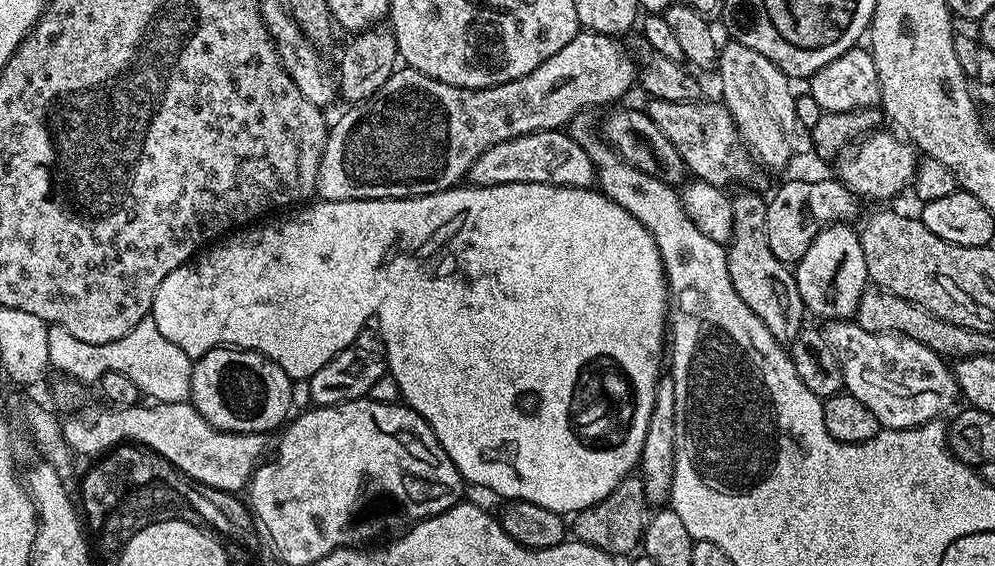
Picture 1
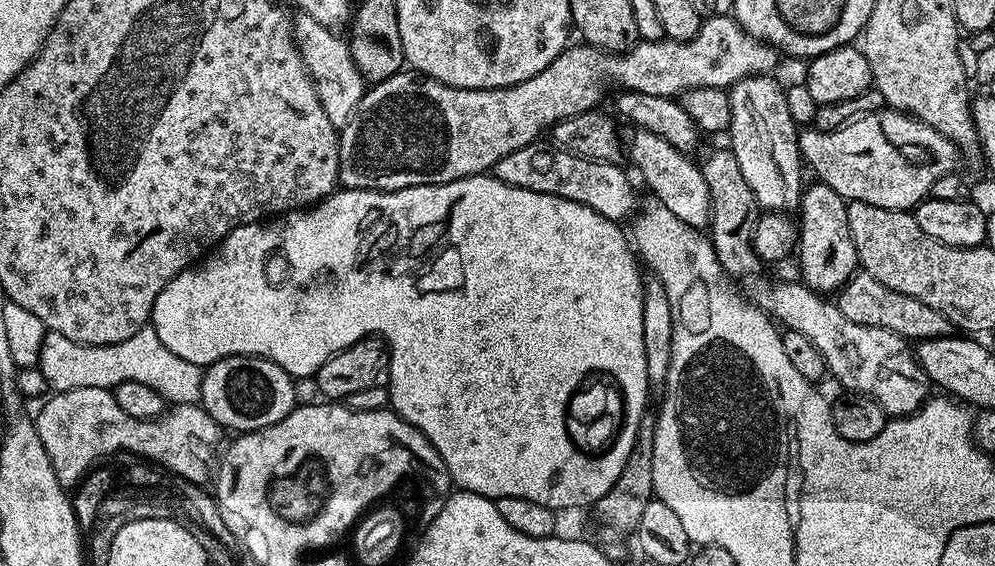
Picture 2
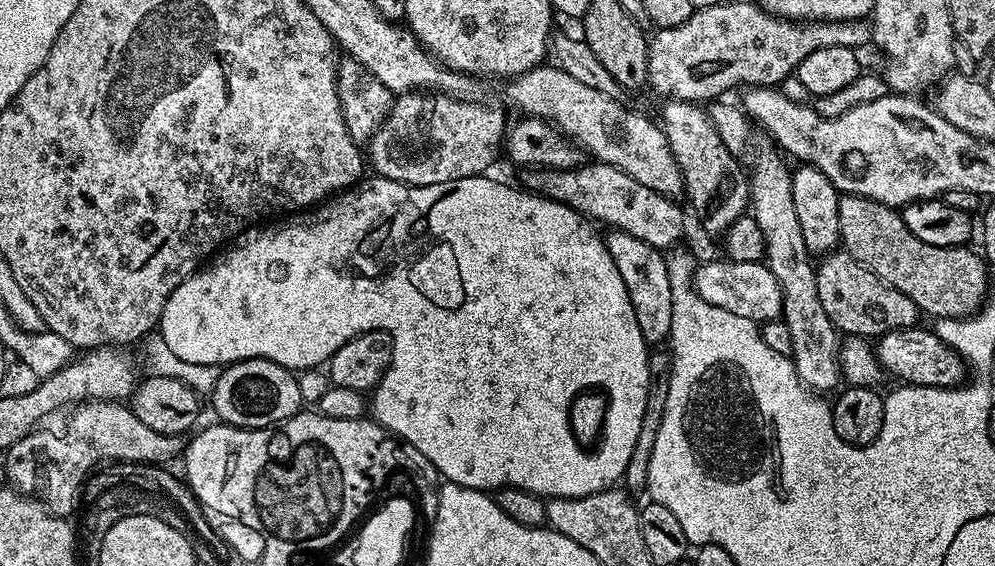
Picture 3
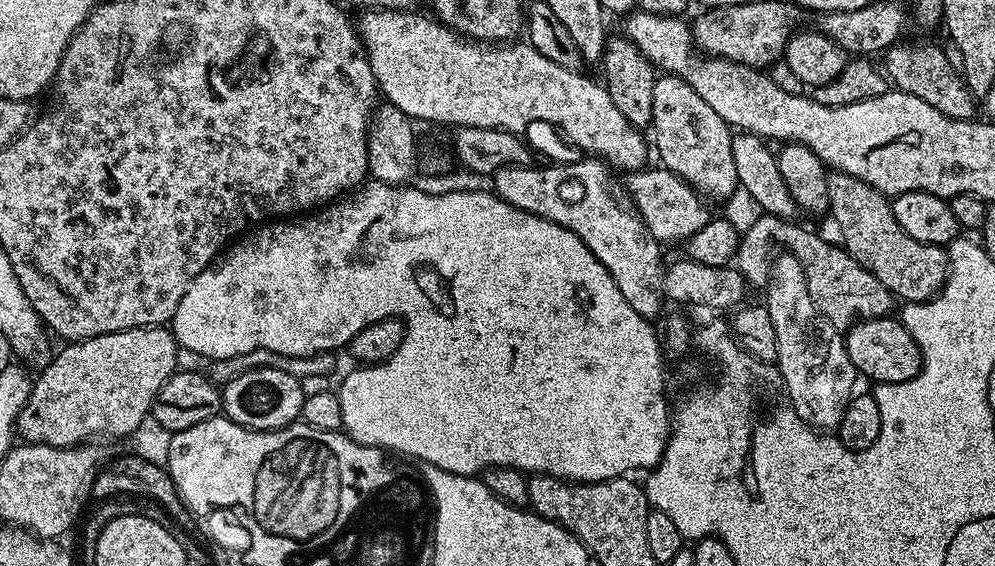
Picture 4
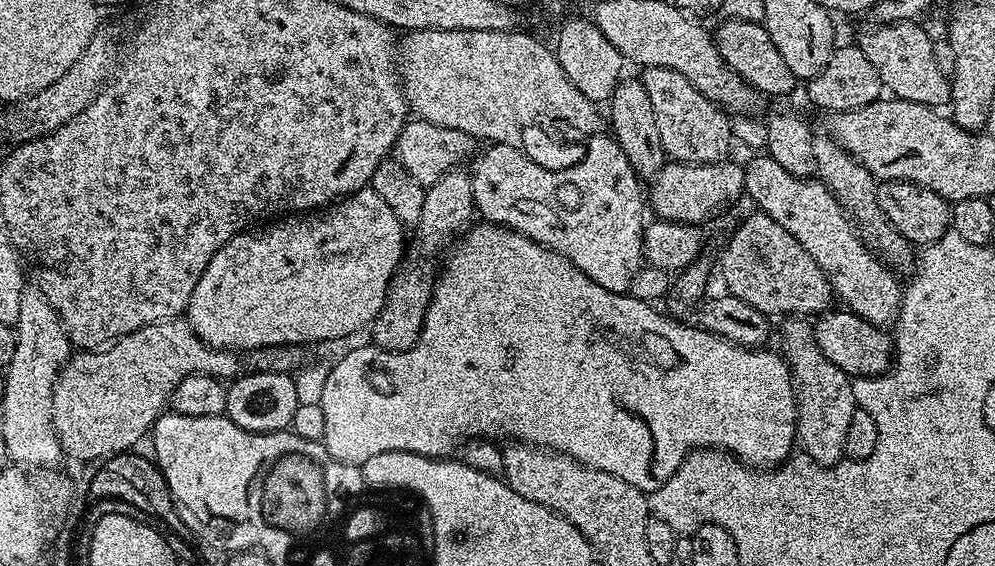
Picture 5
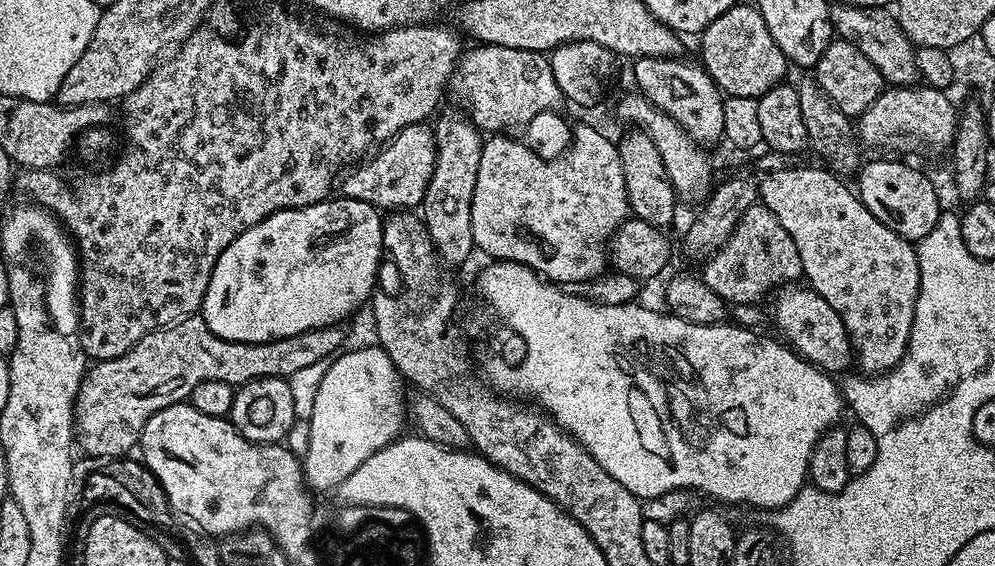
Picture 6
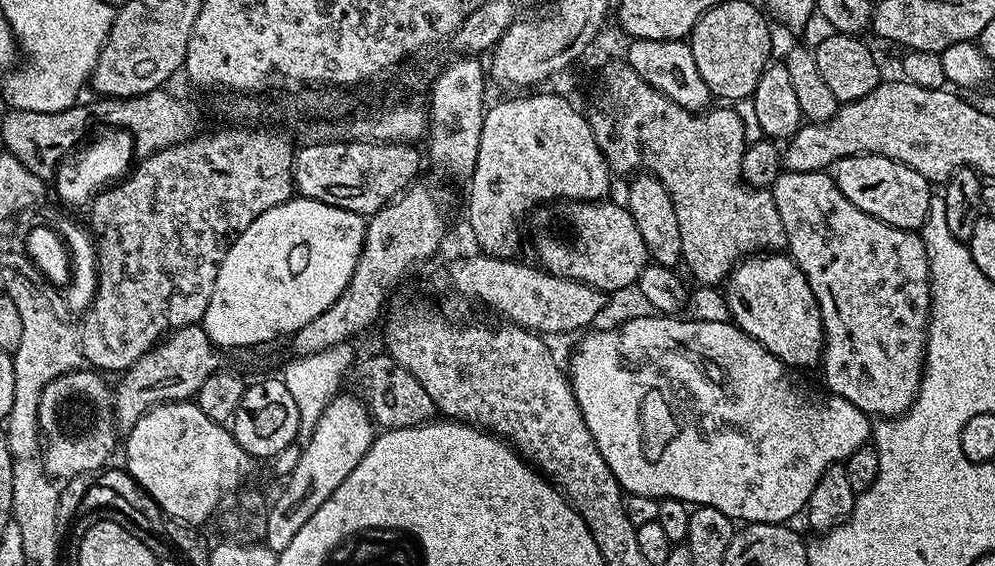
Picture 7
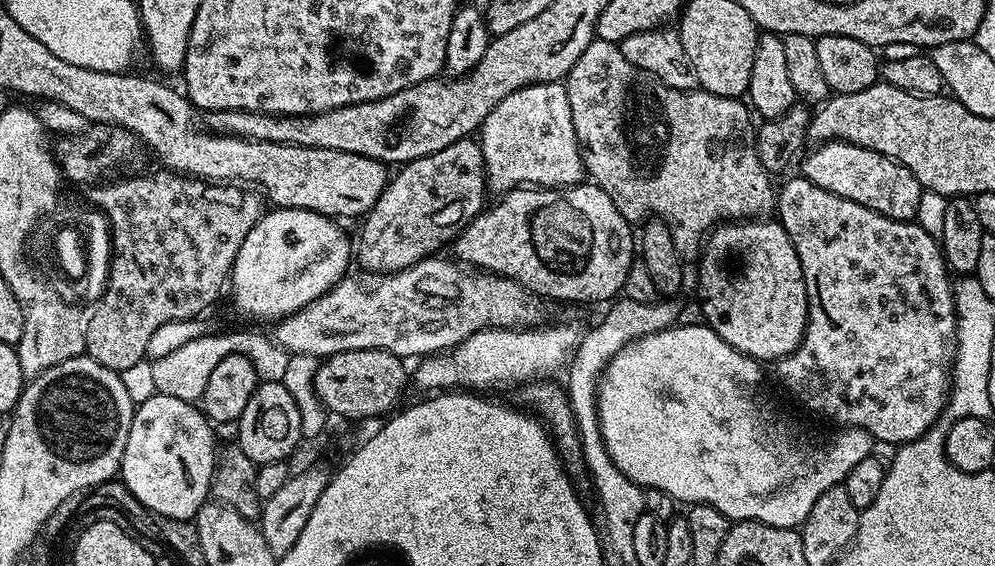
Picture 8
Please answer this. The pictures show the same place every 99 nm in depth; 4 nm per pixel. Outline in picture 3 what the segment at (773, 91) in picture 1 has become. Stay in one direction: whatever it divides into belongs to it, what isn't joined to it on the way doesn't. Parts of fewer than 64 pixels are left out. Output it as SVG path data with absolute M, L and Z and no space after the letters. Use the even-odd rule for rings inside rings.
M779 151L776 152L762 153L757 158L756 165L750 168L750 212L764 235L764 255L768 269L774 274L774 278L778 278L778 286L782 290L782 319L790 330L792 365L796 368L798 378L808 389L816 394L828 394L824 392L831 388L839 389L842 384L842 336L836 331L830 318L826 318L826 310L822 310L816 281L817 265L814 263L813 253L806 246L806 238L802 238L802 226L798 226L798 210L794 210L792 172L784 165L785 157Z

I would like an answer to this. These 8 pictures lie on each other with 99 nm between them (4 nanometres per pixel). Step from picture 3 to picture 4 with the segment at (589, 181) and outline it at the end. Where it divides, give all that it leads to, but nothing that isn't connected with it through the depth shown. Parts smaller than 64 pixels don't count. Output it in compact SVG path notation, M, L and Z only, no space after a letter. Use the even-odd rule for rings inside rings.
M641 169L632 178L634 179L634 202L632 201L632 204L637 215L651 230L651 236L661 244L687 241L709 222L710 213L705 208L707 207L705 201L684 180L668 169L650 169Z

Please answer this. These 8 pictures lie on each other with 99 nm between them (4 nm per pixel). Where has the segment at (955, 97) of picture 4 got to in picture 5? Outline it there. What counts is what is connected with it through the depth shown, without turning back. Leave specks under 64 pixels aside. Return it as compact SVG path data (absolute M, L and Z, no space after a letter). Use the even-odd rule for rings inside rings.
M914 20L893 24L877 23L876 28L868 28L858 37L858 43L862 54L866 54L866 58L870 58L870 63L874 65L874 70L878 70L878 78L882 78L885 89L895 99L939 109L940 104L949 103L950 80L942 74L942 70L938 70L933 37L928 37L928 32L922 25L923 23Z

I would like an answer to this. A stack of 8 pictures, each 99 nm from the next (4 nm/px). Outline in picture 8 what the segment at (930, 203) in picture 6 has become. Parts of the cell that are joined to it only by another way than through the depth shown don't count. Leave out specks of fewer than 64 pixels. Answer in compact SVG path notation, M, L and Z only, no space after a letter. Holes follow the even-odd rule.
M830 140L811 150L812 153L809 151L803 157L802 175L805 180L814 182L814 186L822 186L822 190L830 190L830 194L858 202L891 220L915 221L922 189L918 178L914 178L906 166L872 148L847 144L845 140Z

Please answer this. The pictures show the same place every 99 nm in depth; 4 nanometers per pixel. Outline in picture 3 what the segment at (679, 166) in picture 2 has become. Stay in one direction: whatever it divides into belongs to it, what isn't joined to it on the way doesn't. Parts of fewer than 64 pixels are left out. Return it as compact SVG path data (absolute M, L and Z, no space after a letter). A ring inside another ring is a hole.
M541 66L531 68L518 77L509 79L504 88L503 103L509 109L517 108L524 116L538 116L548 123L556 125L566 136L571 136L589 157L595 158L599 163L608 163L610 166L625 171L626 174L651 190L666 197L676 198L684 192L684 179L680 173L678 162L674 162L674 154L670 154L670 146L666 142L663 127L655 119L648 116L639 116L632 108L627 108L615 96L607 96L578 82L559 66Z

